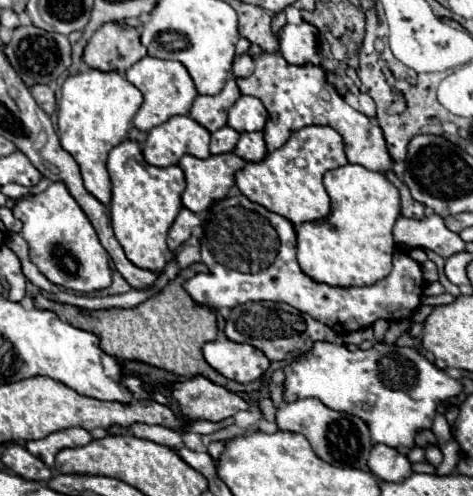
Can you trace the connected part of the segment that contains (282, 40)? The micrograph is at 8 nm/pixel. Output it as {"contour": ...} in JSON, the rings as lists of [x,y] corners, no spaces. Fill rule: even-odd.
{"contour":[[[307,22],[301,26],[287,24],[279,32],[279,52],[289,64],[295,66],[311,64],[317,56],[317,46],[319,46],[319,30],[315,30],[315,26]]]}

